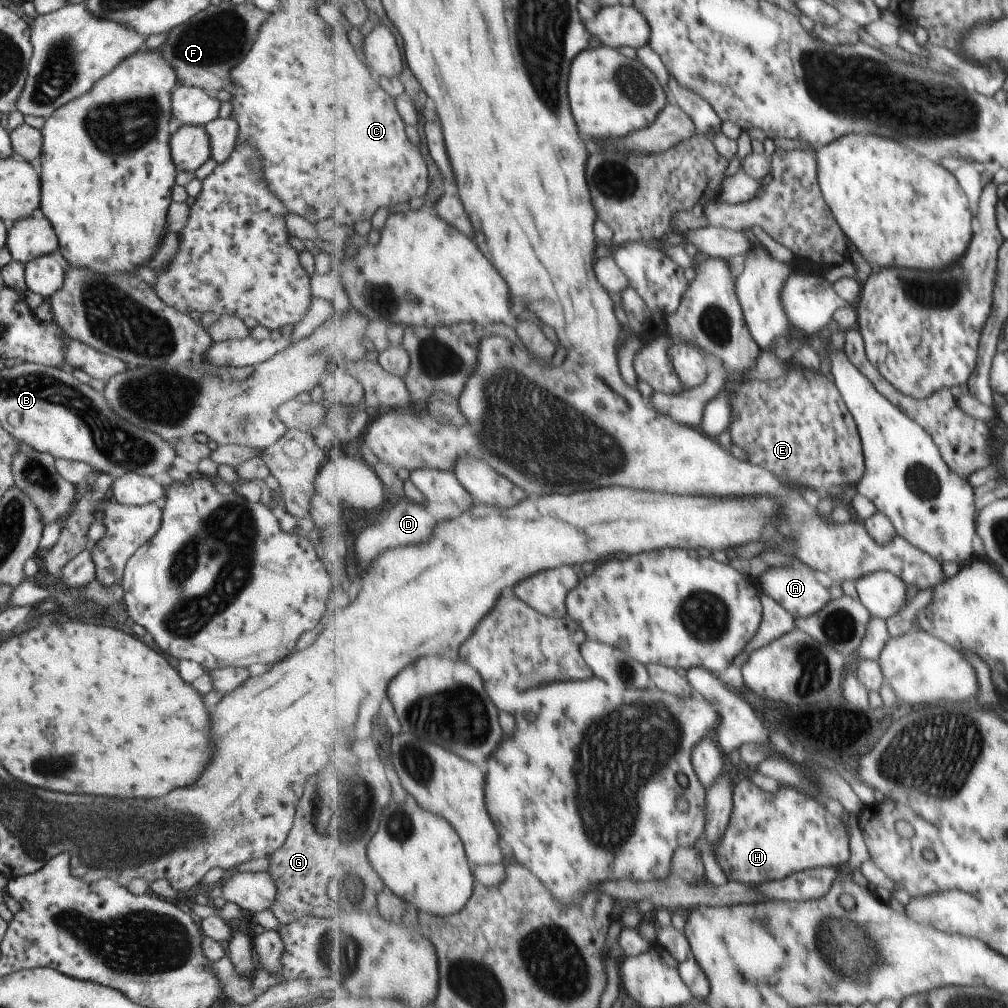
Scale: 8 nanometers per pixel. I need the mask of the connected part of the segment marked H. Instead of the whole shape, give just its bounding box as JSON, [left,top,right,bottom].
[713,778,851,884]

